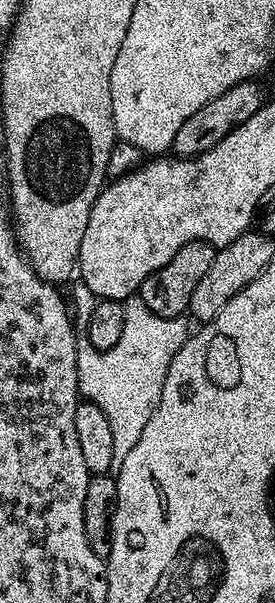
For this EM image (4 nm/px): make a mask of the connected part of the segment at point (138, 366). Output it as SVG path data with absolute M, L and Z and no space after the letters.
M139 294L128 296L124 303L125 328L116 347L98 351L87 341L76 344L78 357L78 389L87 402L98 405L110 421L110 434L114 441L114 464L126 461L126 453L138 445L142 429L154 413L162 397L162 385L170 369L170 361L188 340L190 328L183 318L158 317L146 309Z

